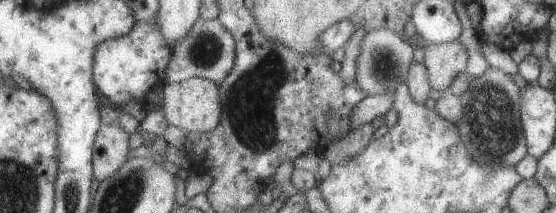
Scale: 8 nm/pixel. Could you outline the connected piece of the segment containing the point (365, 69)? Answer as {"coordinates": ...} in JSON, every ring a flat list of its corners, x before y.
{"coordinates":[[370,29,360,40,355,58,355,83,365,94,364,97,381,94,393,96,398,84,406,84,416,46,412,40,405,41,390,29]]}

